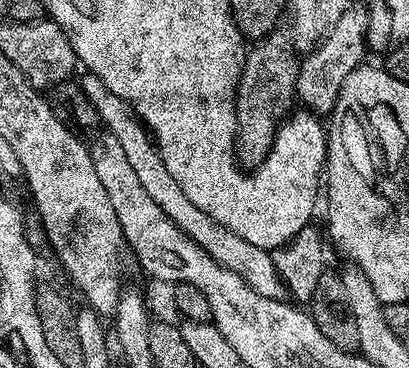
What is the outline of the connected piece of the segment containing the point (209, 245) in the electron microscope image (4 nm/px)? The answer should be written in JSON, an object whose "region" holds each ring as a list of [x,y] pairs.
{"region":[[[91,74],[84,75],[78,80],[80,90],[85,92],[86,98],[93,104],[99,116],[99,123],[103,127],[108,127],[105,129],[118,138],[126,158],[130,161],[130,166],[134,166],[134,174],[138,174],[138,182],[142,182],[142,190],[146,190],[146,194],[150,194],[150,198],[154,198],[154,202],[162,206],[166,218],[173,220],[178,230],[182,230],[194,243],[202,246],[202,250],[206,250],[210,258],[234,270],[234,274],[241,276],[255,292],[266,298],[284,300],[288,296],[288,288],[280,280],[278,270],[272,261],[272,252],[267,248],[253,246],[251,242],[246,242],[246,238],[238,238],[238,234],[226,230],[226,226],[216,224],[206,213],[198,210],[198,206],[194,206],[194,202],[190,202],[186,194],[182,194],[182,186],[178,186],[178,182],[170,178],[166,170],[166,162],[162,162],[160,157],[160,149],[156,147],[155,140],[152,139],[135,110],[122,98],[118,98],[118,94],[114,94],[114,90],[110,90],[110,86],[102,82],[102,78]]]}

